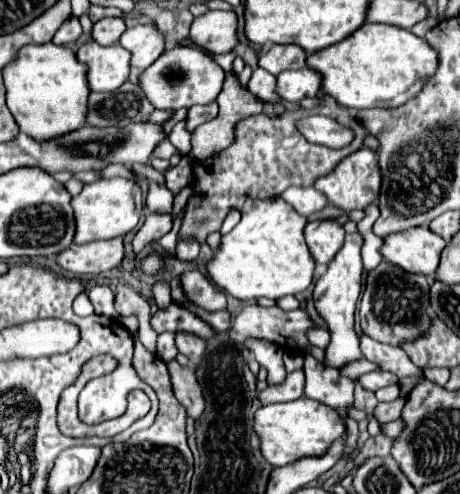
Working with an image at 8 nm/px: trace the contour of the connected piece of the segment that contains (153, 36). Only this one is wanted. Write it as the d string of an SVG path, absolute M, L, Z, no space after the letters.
M153 23L127 29L127 33L121 35L119 45L127 47L127 51L131 53L131 67L137 69L149 67L165 49L163 33Z

